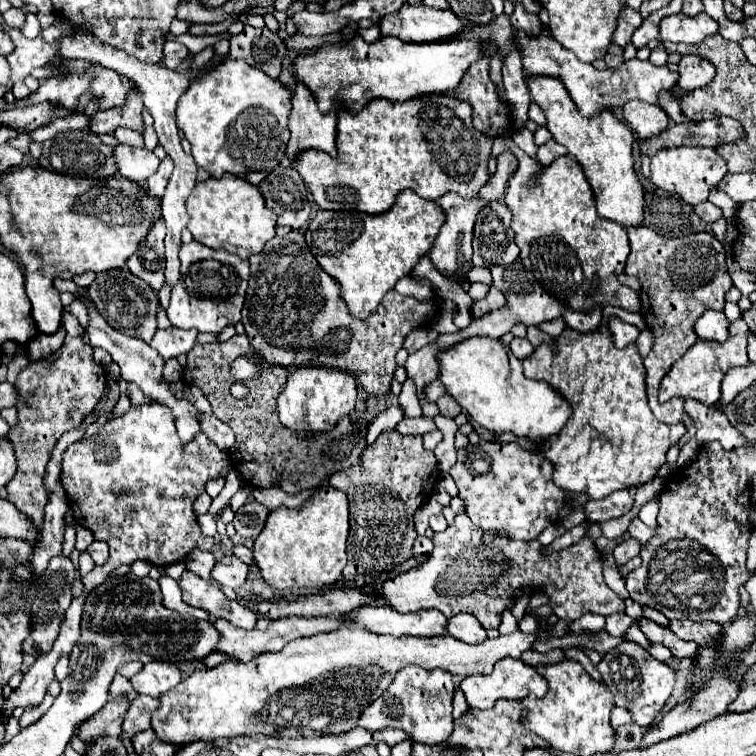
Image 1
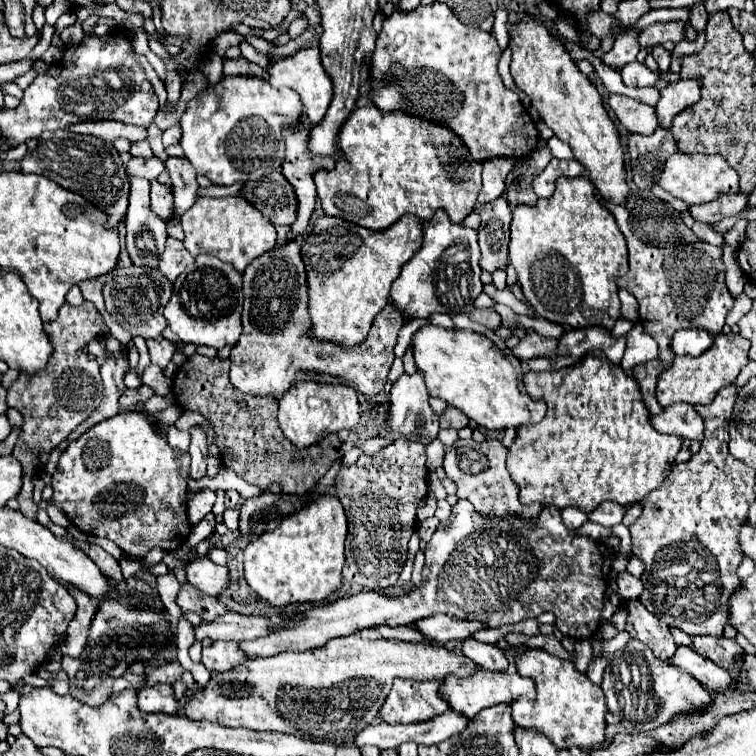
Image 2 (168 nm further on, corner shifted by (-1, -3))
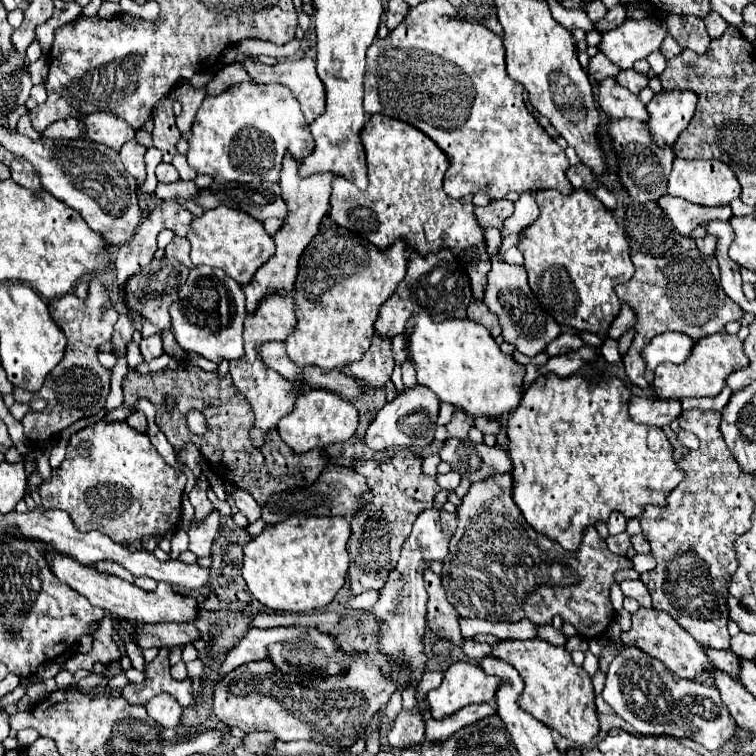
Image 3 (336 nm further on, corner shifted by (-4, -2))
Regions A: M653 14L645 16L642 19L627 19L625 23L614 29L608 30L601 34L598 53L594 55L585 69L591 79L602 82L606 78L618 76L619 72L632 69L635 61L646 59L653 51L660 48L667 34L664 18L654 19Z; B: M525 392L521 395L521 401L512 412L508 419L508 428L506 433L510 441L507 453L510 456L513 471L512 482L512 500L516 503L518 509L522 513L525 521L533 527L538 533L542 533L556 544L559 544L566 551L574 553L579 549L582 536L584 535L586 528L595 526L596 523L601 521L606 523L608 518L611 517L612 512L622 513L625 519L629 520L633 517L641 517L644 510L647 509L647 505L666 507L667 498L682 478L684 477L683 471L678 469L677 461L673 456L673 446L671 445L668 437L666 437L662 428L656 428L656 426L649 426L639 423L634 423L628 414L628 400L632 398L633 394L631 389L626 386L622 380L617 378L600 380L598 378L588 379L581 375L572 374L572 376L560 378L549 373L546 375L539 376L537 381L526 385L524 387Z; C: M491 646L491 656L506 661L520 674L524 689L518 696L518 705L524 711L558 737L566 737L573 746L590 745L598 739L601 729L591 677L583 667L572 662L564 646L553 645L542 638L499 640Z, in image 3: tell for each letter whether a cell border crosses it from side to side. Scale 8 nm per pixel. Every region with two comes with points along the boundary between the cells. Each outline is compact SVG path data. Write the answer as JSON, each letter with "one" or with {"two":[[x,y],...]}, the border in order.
{"A":{"two":[[599,52],[610,61],[620,71]]},"B":"one","C":"one"}

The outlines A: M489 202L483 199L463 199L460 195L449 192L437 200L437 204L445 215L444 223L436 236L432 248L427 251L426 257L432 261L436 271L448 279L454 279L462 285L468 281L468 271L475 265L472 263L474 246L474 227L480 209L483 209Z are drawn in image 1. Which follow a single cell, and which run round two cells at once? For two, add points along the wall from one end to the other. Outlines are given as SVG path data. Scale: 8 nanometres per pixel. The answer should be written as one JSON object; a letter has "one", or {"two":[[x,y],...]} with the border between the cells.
{"A":"one"}

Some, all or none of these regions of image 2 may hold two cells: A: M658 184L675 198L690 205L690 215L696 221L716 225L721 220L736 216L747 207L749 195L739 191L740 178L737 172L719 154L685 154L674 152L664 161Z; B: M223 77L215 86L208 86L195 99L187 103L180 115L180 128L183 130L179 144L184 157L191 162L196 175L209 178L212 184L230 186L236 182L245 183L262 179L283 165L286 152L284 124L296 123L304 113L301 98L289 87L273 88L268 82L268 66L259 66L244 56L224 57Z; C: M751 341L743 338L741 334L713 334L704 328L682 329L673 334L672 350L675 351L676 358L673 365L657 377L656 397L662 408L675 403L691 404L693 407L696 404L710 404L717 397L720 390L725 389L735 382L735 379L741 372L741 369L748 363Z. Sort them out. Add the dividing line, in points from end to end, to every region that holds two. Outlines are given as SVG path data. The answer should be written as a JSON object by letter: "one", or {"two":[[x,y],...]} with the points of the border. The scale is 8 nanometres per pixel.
{"A":{"two":[[738,191],[721,192],[712,200],[690,206]]},"B":{"two":[[224,75],[257,75],[267,79]]},"C":{"two":[[715,334],[713,343],[698,355],[681,354],[676,356]]}}

